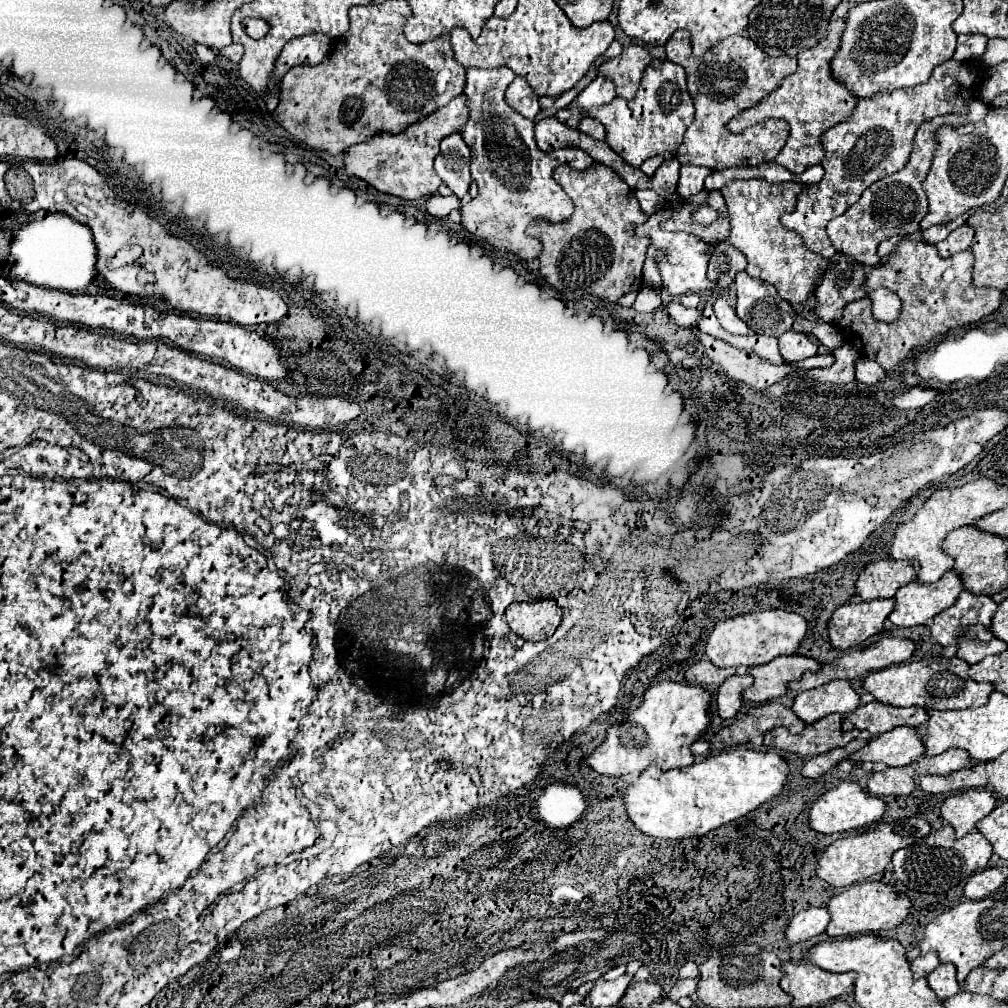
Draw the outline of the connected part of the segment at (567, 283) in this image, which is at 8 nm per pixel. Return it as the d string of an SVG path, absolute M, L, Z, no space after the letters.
M591 164L587 170L559 166L553 170L553 178L573 200L575 212L563 222L551 224L539 218L527 228L527 234L543 244L539 254L541 276L567 298L587 292L595 298L617 302L621 296L637 292L643 286L641 270L651 242L635 234L635 228L649 216L639 208L633 190L603 164Z

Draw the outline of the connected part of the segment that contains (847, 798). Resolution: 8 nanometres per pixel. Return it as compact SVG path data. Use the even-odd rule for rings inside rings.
M841 782L837 788L827 790L819 796L809 810L809 828L819 834L833 834L833 832L847 832L855 828L863 828L865 824L881 820L885 814L885 802L877 796L865 792L857 782Z

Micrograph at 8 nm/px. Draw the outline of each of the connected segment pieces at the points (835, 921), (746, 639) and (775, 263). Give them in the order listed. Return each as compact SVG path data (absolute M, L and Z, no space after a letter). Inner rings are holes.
M869 880L869 882L853 884L845 892L833 896L827 902L827 910L831 914L831 922L825 928L825 932L837 938L837 936L867 934L867 932L877 932L877 930L891 930L899 926L905 920L905 916L911 912L911 902L905 894L895 892L893 886Z
M785 610L737 614L733 618L723 618L715 624L715 628L709 632L705 640L705 654L713 664L721 668L767 664L777 656L795 654L805 636L805 630L807 630L807 622L799 614Z
M733 180L727 182L721 188L721 194L727 202L729 218L731 218L731 244L739 248L747 258L745 272L753 278L759 278L779 292L783 300L789 300L791 304L805 302L813 286L821 280L823 270L831 264L825 258L815 256L803 240L797 236L795 230L783 228L779 222L781 210L793 212L797 194L801 192L799 182L783 182L783 184L771 184L765 180Z

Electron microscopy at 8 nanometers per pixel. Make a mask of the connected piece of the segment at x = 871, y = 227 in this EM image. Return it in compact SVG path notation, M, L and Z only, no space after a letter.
M973 98L967 102L965 114L951 112L951 114L935 116L935 118L927 120L925 124L921 124L915 138L913 138L913 152L911 152L907 164L899 172L873 182L861 194L857 204L853 204L845 214L841 214L839 218L833 218L827 224L827 236L831 238L837 252L845 252L845 254L853 256L855 260L859 260L861 264L877 266L881 262L881 258L877 256L877 244L881 240L891 238L891 236L905 236L905 234L917 232L919 222L927 214L927 194L923 192L923 180L929 172L931 156L935 154L935 140L933 140L935 128L939 128L943 124L963 126L963 124L981 120L985 114L987 114L987 104L983 104L979 98Z

